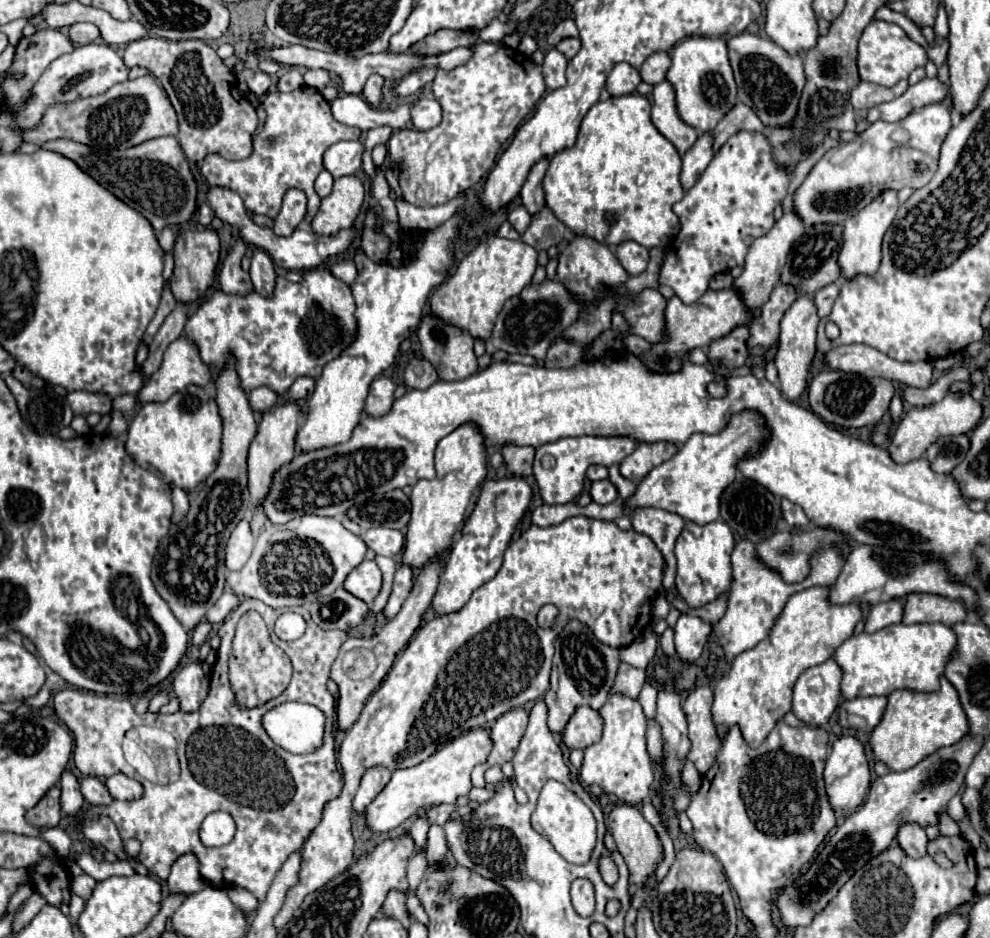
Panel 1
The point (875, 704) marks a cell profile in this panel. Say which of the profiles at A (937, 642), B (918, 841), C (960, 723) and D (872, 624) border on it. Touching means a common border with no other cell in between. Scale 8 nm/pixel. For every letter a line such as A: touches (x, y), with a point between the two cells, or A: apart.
A: touches (864, 696)
B: apart
C: touches (882, 716)
D: apart

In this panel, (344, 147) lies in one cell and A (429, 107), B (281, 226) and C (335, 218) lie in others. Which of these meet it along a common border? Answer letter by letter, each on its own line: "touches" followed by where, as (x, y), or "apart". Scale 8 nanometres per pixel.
A: apart
B: apart
C: touches (344, 176)

